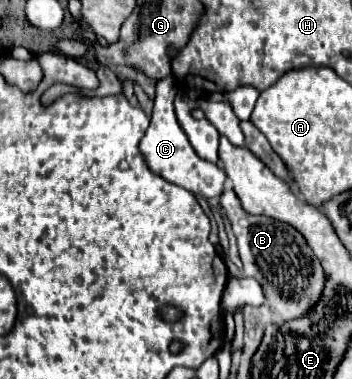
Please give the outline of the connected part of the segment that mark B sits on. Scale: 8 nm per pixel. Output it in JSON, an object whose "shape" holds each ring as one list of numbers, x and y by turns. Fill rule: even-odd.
{"shape":[[227,187,221,195,221,207,225,209,237,237,239,255,243,261,241,275,259,279,267,295,267,303,273,305,273,309,283,319,303,315,313,305,313,301,319,299,321,287,325,283,323,267,311,253,311,247,305,243,305,239,291,225,285,225,271,217,247,213,231,187]]}

